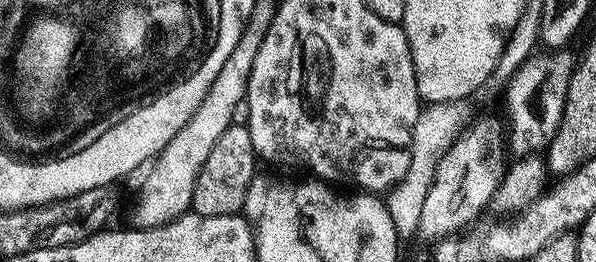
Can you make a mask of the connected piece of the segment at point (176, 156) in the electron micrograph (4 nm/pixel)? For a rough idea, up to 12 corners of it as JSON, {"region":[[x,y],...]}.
{"region":[[255,16],[202,105],[154,159],[140,227],[191,210],[197,176],[247,97],[263,30]]}

